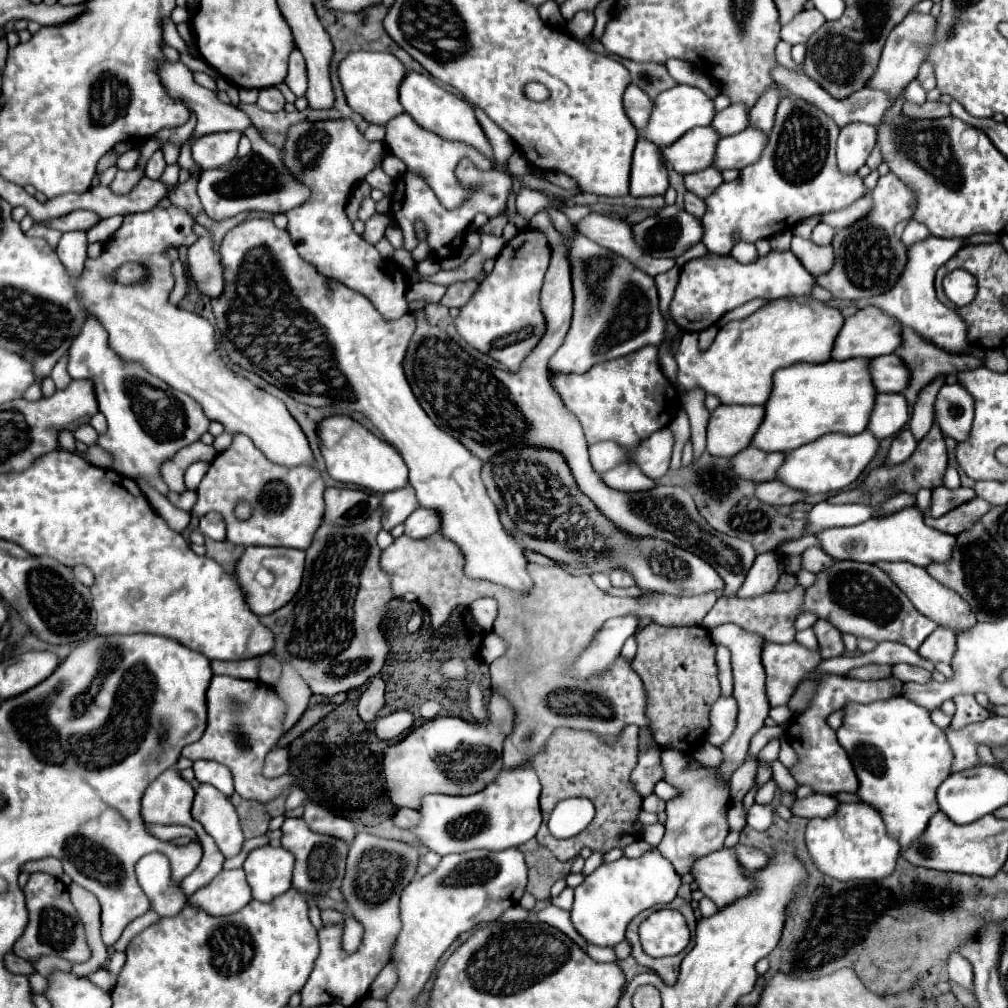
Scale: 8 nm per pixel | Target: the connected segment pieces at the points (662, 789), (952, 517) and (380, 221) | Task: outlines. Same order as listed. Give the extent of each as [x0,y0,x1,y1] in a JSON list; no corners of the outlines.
[[654,781,678,801],[924,497,992,535],[362,213,388,245]]

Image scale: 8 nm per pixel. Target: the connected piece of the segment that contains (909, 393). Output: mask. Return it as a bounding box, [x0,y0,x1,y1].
[894,327,982,403]

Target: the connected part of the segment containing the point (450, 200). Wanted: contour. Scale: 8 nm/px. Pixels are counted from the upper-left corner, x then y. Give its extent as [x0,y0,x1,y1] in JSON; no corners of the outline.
[384,113,492,209]

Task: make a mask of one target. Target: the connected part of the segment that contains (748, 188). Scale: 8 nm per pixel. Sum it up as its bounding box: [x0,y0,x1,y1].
[702,99,868,255]

